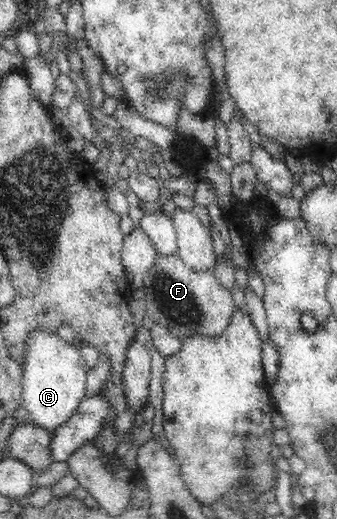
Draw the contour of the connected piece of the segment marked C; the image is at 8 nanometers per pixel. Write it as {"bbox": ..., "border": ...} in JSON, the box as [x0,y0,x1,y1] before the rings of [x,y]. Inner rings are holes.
{"bbox":[22,327,86,432],"border":[[[49,327],[33,329],[26,338],[22,358],[22,405],[28,412],[29,422],[53,432],[77,410],[85,397],[86,377],[79,348],[63,341]]]}

